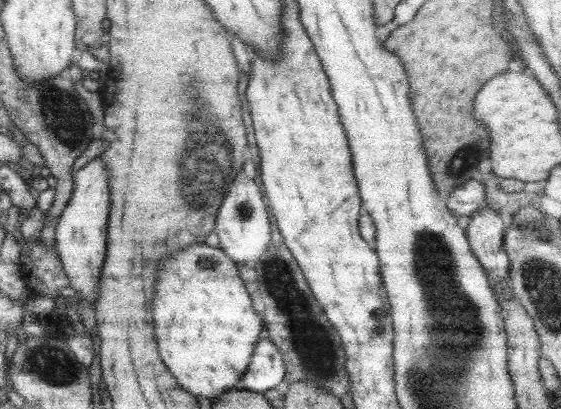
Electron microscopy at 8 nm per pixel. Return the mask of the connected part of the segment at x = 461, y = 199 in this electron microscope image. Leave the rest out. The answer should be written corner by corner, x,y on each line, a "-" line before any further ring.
475,179
464,181
464,184
456,187
446,196
445,201
456,218
472,216
474,212
486,207
485,185

